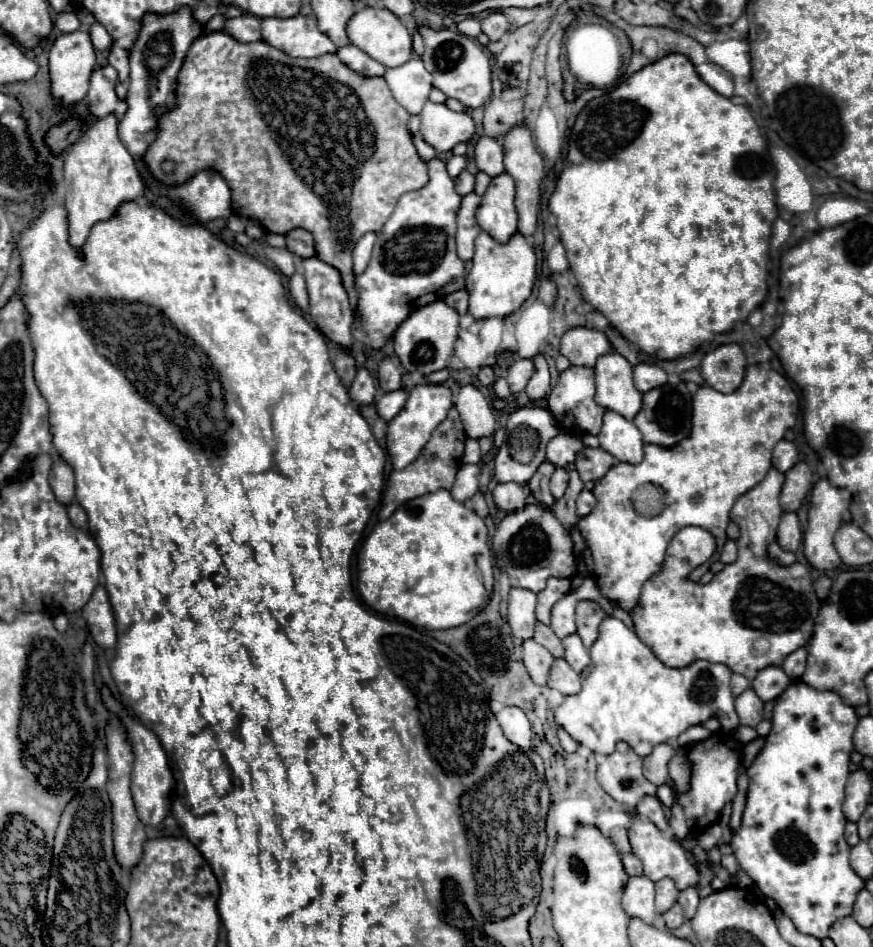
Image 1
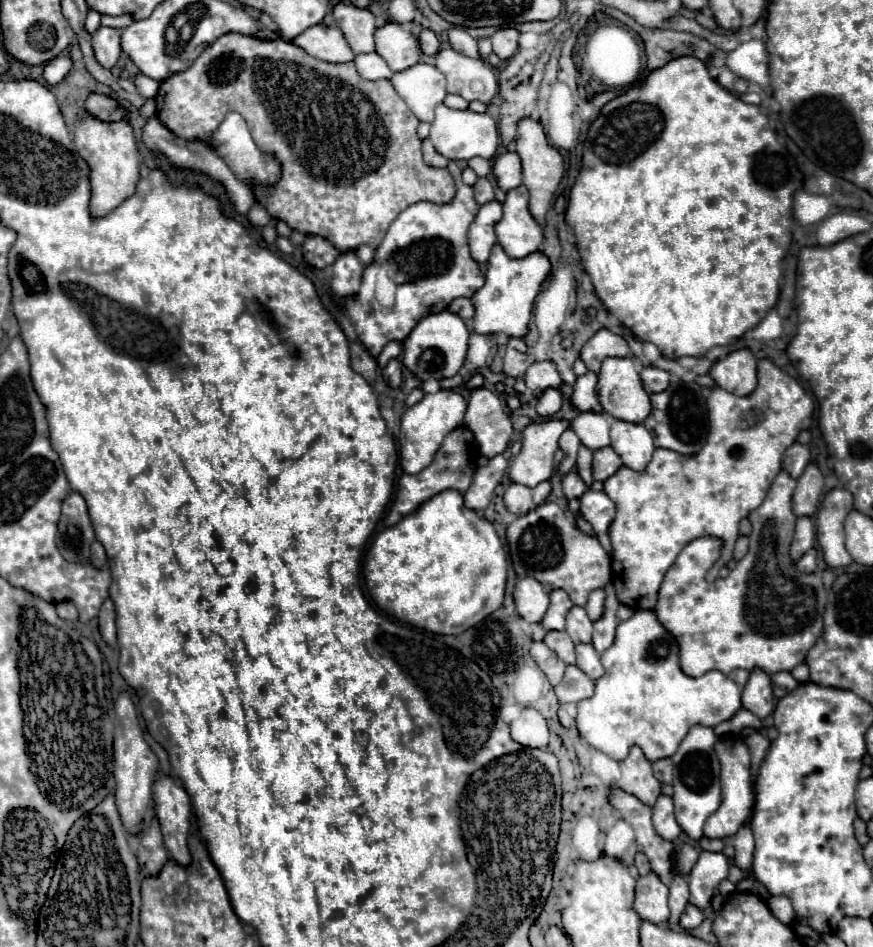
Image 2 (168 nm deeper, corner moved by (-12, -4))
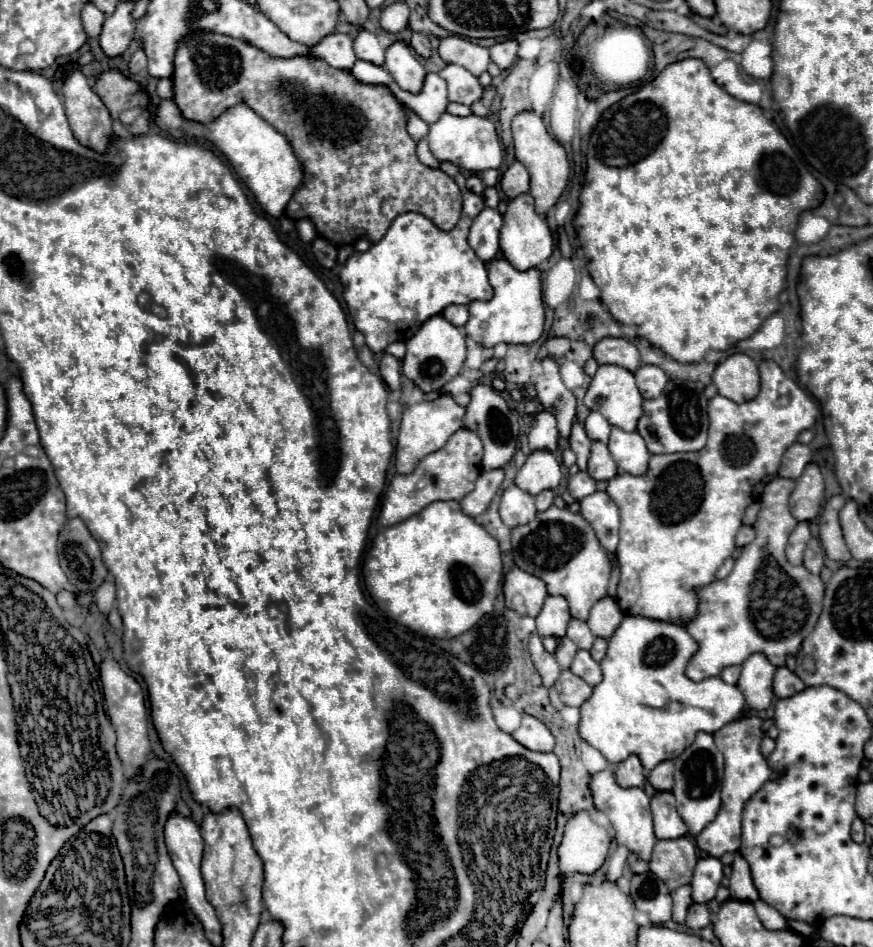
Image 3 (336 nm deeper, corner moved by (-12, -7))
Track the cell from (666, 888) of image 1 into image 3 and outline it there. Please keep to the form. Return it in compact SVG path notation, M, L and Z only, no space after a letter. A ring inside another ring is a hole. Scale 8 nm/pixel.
M684 886L684 888L676 888L672 892L672 900L674 900L674 910L672 910L672 920L678 922L678 924L684 924L686 920L686 912L692 904L692 896L690 896L690 886Z

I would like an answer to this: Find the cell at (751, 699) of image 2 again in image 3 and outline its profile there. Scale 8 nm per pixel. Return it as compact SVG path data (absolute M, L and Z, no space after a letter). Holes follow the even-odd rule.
M756 652L742 664L742 674L738 680L738 688L742 690L746 704L752 710L766 710L772 702L772 678L774 678L776 666L770 664L770 660Z

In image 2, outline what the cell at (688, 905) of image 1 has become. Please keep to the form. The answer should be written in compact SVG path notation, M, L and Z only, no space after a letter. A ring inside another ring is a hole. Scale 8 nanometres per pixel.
M702 851L698 863L692 867L692 873L688 873L690 903L704 911L710 905L710 899L718 883L728 877L728 869L730 865L724 853Z

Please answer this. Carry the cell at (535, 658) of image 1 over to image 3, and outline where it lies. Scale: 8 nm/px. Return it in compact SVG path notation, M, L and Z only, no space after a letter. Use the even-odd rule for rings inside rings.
M532 634L532 638L530 638L530 656L532 656L532 662L538 670L544 686L552 686L556 682L556 678L560 676L560 666L554 660L554 656L544 650L538 634Z

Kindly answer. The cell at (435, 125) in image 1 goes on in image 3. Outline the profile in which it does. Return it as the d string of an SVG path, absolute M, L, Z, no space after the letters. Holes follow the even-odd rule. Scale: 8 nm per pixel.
M444 112L440 116L438 122L430 124L428 136L426 136L432 154L444 162L452 162L458 168L470 170L470 172L484 172L488 168L500 168L502 164L502 144L498 140L496 128L488 118L480 118L480 116L468 116L468 118L458 118L452 116L448 112Z

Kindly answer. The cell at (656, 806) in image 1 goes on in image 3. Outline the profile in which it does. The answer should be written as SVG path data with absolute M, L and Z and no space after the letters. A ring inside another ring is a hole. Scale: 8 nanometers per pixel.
M656 792L656 796L650 800L650 808L654 816L654 834L658 840L680 838L688 832L684 820L676 810L672 792Z

